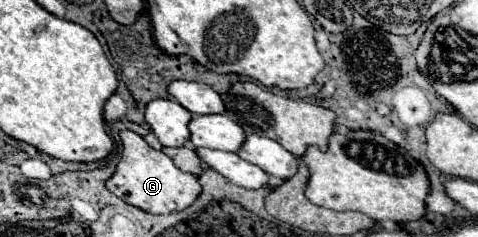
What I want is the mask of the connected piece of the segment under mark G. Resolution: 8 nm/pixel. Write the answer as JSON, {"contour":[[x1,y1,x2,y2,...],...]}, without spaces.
{"contour":[[121,131,123,153,117,165,117,171,107,181,107,189,115,193,129,205,135,205,147,213,175,213,183,211,197,201,201,195,201,185,195,175,183,173,175,167,175,163,163,153,145,143,145,139,133,131]]}

